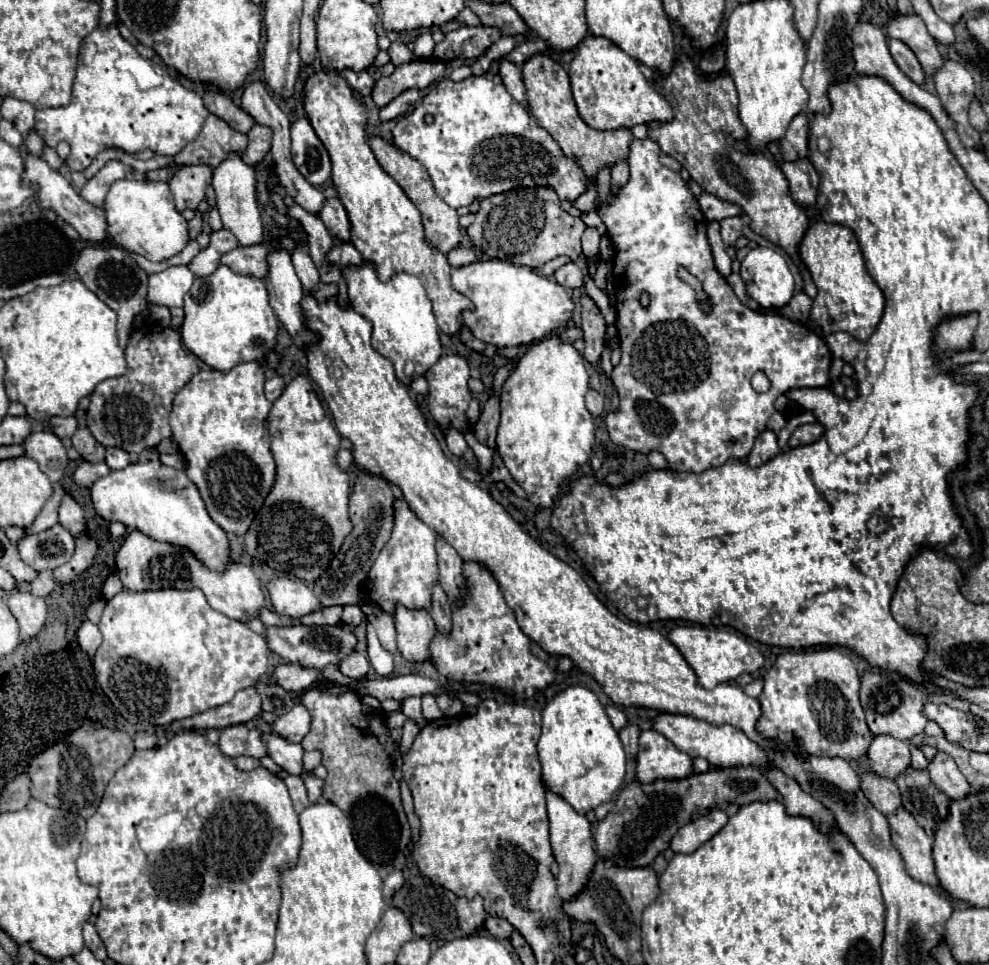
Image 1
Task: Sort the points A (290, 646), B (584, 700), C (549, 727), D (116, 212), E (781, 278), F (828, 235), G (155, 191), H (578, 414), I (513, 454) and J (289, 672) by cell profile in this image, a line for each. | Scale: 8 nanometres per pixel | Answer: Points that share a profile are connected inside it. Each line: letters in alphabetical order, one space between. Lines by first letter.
A
B C
D G
E
F
H I
J

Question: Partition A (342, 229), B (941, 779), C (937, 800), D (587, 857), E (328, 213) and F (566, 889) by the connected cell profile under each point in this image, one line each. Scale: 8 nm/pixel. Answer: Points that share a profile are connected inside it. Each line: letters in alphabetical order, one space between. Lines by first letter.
A E
B
C
D F

